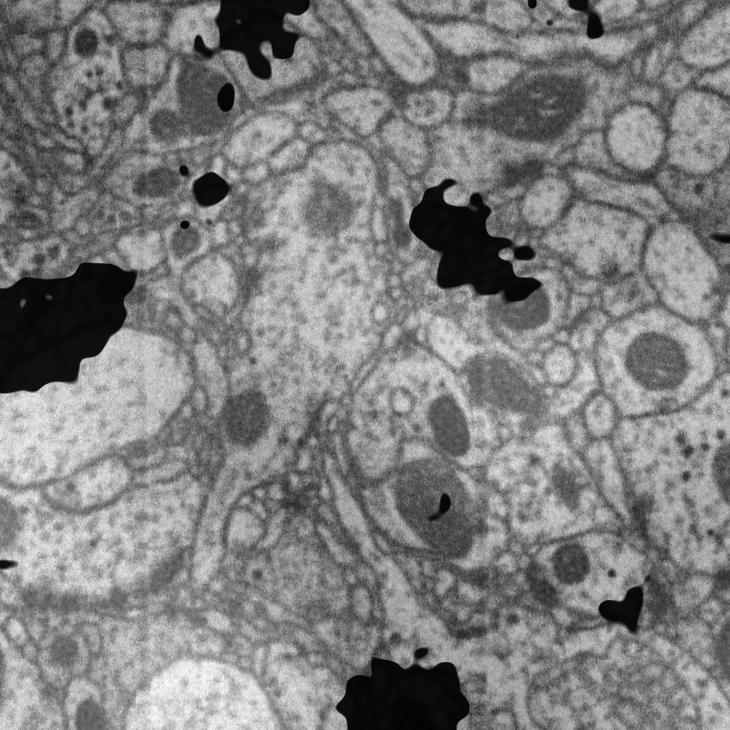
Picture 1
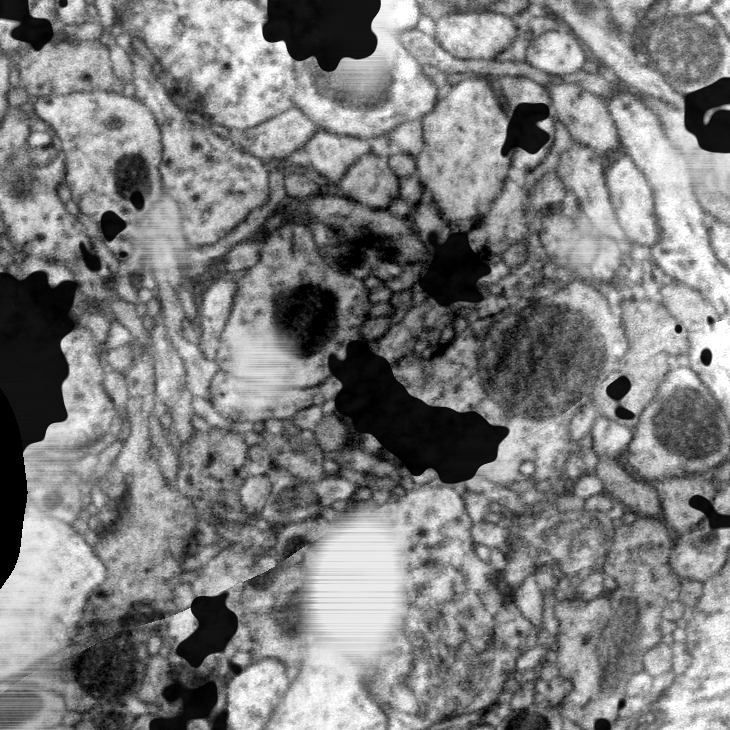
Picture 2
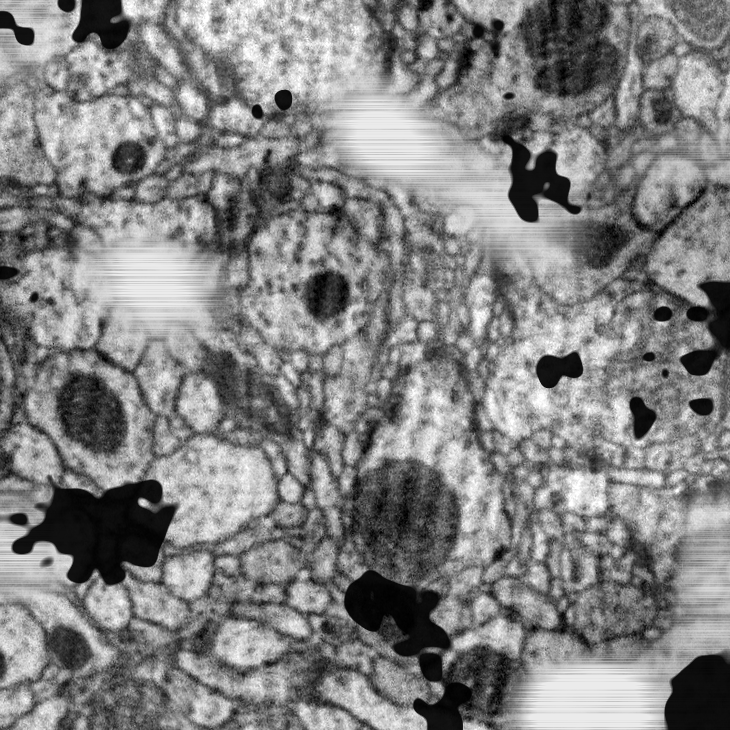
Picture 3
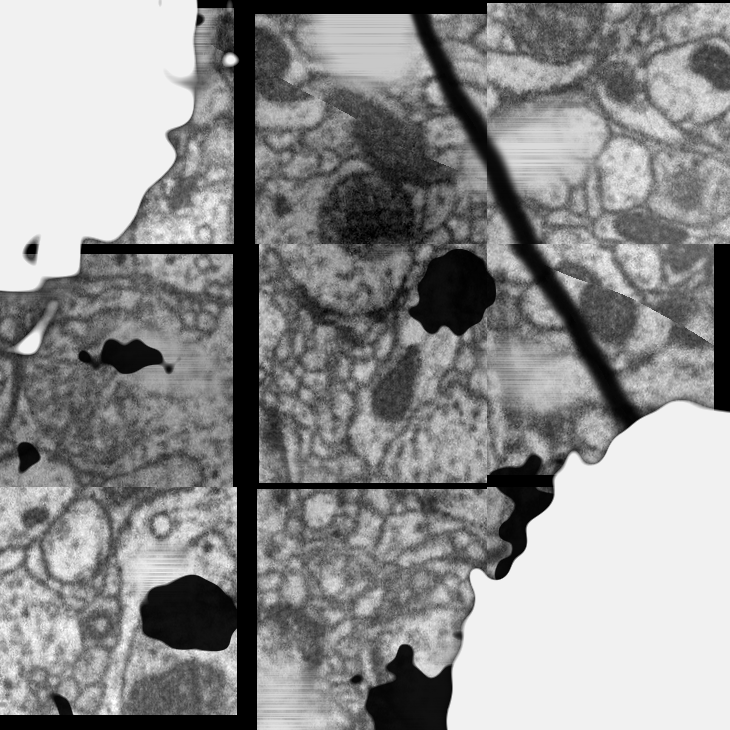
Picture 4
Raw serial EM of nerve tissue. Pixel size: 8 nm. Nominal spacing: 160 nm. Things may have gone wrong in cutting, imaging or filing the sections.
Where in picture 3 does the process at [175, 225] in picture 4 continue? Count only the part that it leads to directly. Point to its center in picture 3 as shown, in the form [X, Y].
[580, 490]

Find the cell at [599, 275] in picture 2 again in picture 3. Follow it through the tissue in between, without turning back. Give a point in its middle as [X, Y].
[310, 598]

